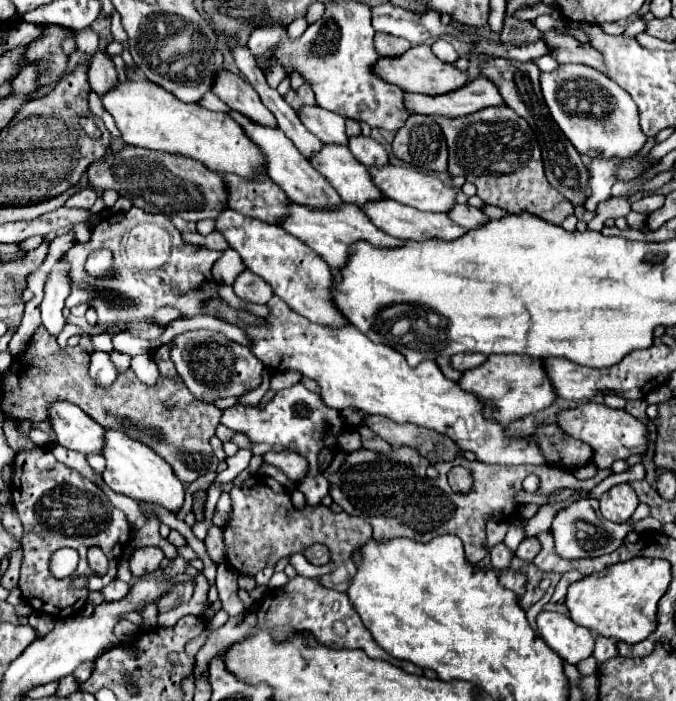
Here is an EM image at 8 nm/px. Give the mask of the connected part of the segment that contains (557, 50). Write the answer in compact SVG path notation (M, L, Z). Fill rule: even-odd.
M555 30L545 32L543 40L549 46L553 46L551 56L555 56L555 60L559 64L583 64L583 66L591 66L591 68L607 74L603 56L599 56L599 52L595 48L591 48L591 44L581 44L571 34L557 34Z

